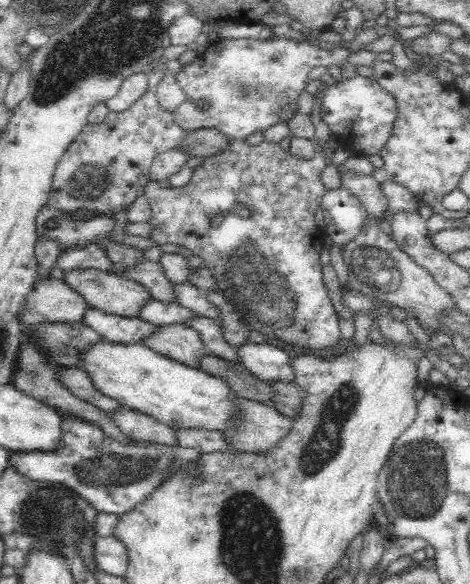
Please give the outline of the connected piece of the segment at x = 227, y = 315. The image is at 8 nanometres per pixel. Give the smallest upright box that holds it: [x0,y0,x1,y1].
[205,290,253,347]

